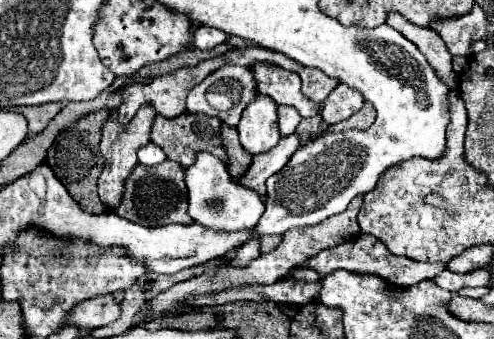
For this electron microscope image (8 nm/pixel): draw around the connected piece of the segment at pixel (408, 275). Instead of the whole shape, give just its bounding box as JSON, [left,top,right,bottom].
[286,233,446,287]

